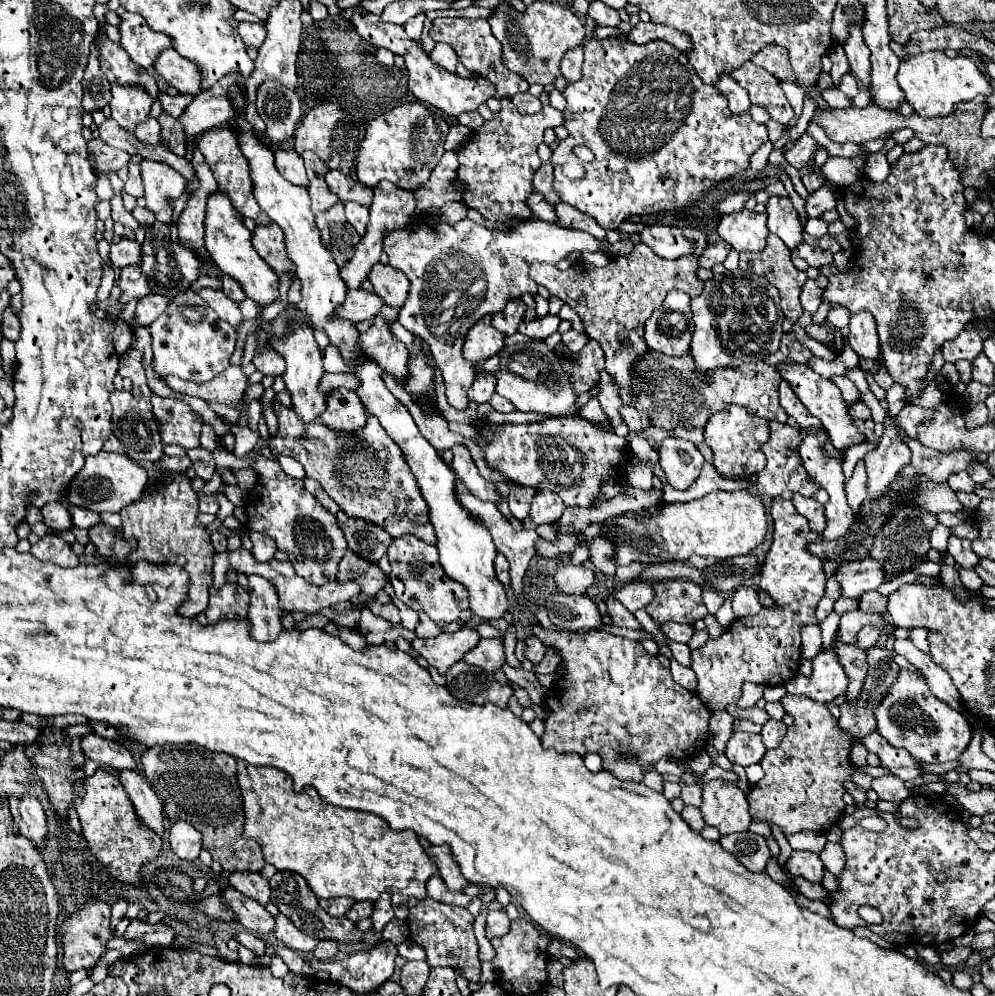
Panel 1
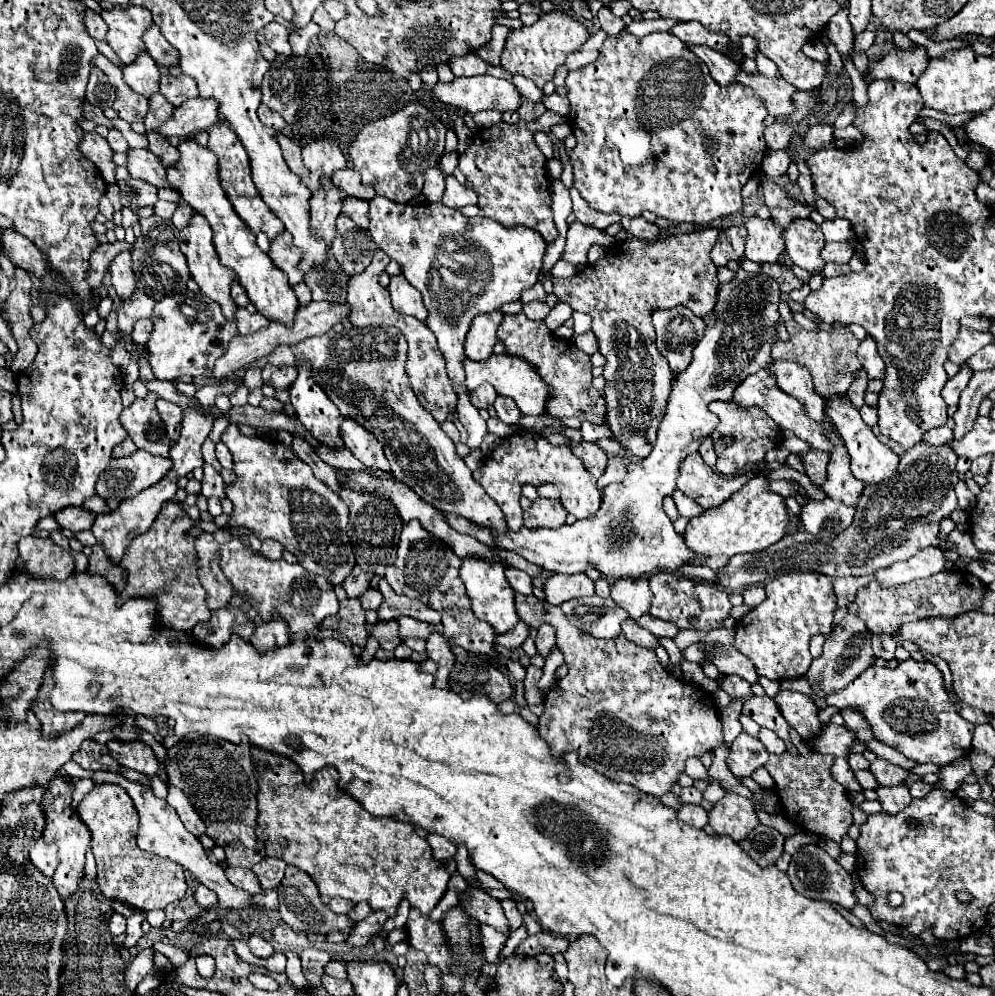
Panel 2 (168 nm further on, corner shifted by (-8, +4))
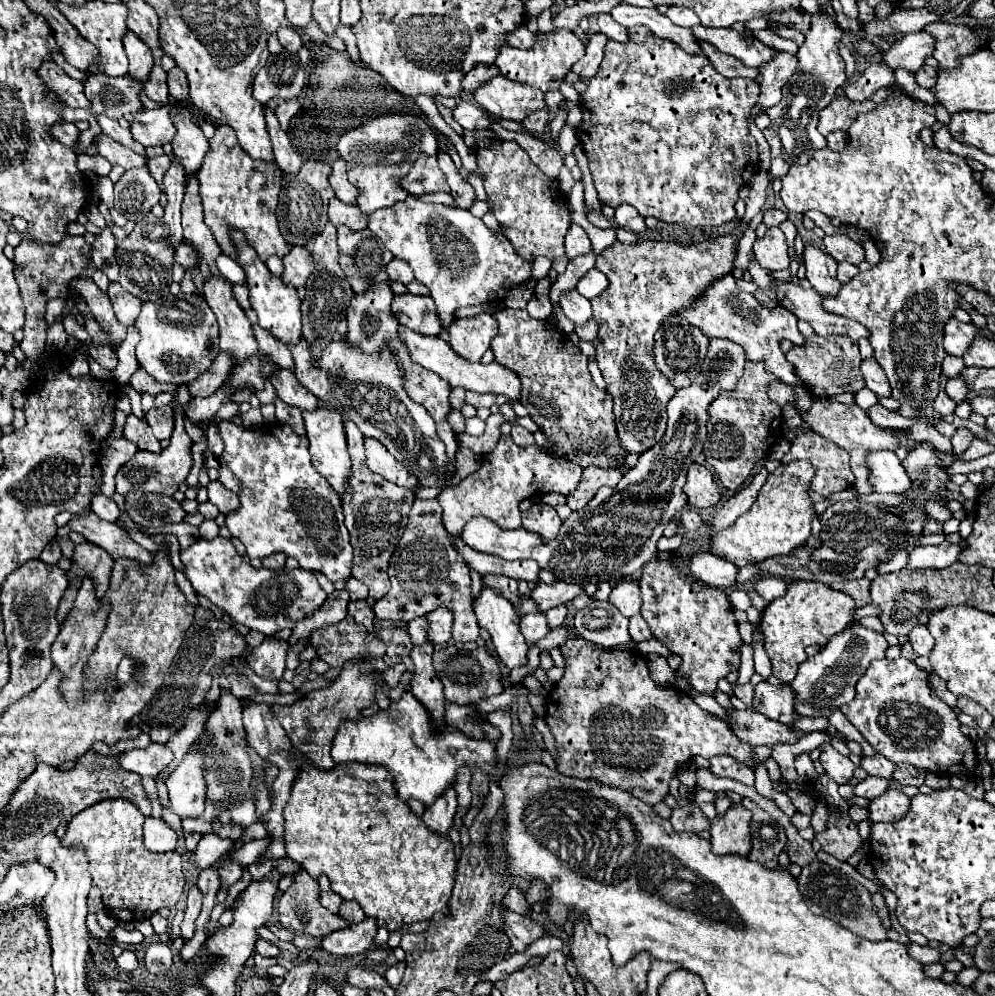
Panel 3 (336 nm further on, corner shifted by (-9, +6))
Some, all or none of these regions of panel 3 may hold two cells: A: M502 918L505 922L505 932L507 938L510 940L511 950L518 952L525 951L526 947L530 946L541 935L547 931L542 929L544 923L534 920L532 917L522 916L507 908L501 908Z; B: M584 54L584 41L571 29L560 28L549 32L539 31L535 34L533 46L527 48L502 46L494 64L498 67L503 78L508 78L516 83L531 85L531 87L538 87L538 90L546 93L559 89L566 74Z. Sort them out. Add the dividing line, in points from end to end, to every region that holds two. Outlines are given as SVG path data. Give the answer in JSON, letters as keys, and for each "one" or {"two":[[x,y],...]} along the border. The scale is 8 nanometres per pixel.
{"A":"one","B":"one"}

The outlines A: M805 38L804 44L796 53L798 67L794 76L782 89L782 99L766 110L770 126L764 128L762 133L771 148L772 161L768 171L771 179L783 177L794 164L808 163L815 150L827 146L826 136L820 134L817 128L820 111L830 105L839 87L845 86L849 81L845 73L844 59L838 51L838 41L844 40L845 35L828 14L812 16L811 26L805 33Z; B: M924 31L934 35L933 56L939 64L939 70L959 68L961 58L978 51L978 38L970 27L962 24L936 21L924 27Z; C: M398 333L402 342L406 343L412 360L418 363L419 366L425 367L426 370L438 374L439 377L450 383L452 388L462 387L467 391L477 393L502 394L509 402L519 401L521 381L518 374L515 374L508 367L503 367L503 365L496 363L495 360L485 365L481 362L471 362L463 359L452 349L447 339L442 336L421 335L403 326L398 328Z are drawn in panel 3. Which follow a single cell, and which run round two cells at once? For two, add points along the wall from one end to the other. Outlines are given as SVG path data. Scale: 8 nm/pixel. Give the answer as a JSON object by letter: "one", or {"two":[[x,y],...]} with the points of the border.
{"A":"one","B":"one","C":"one"}

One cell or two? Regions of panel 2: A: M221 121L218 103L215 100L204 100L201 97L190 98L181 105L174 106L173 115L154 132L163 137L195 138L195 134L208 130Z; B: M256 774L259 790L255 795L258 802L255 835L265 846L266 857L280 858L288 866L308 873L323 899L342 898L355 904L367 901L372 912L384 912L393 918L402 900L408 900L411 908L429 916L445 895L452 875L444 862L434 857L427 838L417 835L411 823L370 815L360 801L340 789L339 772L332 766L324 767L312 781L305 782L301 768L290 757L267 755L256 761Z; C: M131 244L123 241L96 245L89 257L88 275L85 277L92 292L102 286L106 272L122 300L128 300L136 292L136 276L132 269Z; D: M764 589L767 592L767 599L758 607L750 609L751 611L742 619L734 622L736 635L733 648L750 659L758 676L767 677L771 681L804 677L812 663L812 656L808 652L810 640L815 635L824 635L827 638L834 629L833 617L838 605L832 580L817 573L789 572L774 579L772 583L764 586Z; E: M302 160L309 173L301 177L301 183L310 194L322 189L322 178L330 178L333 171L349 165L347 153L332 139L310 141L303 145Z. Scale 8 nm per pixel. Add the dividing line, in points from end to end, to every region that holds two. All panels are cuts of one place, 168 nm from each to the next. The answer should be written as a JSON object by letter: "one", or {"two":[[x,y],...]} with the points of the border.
{"A":"one","B":"one","C":{"two":[[129,250],[122,249],[108,263],[106,271]]},"D":"one","E":"one"}

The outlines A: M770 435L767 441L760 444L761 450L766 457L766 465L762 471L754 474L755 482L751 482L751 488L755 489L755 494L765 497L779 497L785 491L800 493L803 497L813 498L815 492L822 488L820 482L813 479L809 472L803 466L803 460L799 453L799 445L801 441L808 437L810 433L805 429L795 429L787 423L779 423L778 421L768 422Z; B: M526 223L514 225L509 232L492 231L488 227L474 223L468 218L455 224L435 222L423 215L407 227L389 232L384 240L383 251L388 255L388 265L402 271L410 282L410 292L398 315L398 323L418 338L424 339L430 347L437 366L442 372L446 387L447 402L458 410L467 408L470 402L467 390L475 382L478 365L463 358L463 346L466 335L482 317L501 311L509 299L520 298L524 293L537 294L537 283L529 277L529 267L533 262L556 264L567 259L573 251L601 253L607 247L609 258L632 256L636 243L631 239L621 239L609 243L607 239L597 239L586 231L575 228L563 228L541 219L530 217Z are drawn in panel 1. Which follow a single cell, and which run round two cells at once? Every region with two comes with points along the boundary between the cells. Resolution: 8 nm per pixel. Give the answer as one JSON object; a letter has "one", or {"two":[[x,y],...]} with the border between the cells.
{"A":"one","B":"one"}

